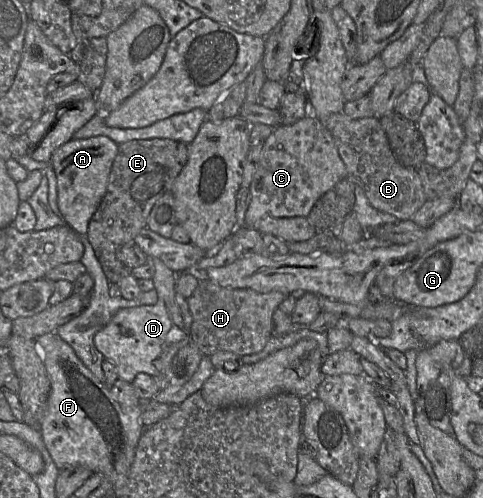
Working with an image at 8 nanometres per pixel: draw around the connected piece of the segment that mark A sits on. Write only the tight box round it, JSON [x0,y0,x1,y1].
[50,136,118,236]

